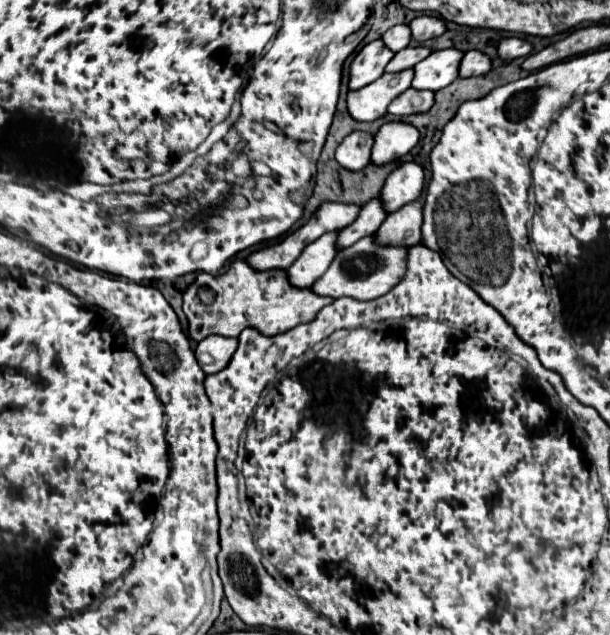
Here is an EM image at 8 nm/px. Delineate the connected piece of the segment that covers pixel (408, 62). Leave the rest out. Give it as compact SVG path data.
M408 46L408 48L394 54L394 58L386 66L386 72L400 72L400 70L406 70L406 68L414 68L428 54L430 54L430 48L426 48L426 46L416 46L416 48Z

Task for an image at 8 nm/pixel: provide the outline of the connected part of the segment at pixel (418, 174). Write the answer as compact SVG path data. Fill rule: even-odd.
M416 162L400 164L386 180L380 198L384 200L386 212L394 212L400 206L418 200L424 188L424 170Z

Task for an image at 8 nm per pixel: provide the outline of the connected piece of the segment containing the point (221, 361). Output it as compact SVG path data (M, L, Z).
M208 336L204 338L198 348L196 348L196 356L200 356L202 352L208 352L214 356L214 364L202 364L202 370L206 374L216 374L222 368L228 366L232 354L238 348L238 338L224 338L224 336Z

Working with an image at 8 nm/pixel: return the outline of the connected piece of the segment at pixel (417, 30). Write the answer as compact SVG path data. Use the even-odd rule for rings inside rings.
M416 16L412 22L410 22L410 30L412 30L412 38L418 40L418 42L424 42L424 40L430 40L430 38L436 38L440 34L444 34L446 30L446 24L442 18L436 18L436 16Z

